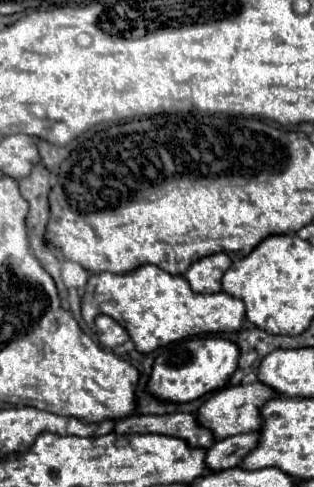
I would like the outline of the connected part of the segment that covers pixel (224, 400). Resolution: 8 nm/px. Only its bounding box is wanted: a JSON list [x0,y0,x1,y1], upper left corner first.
[197,381,275,441]

